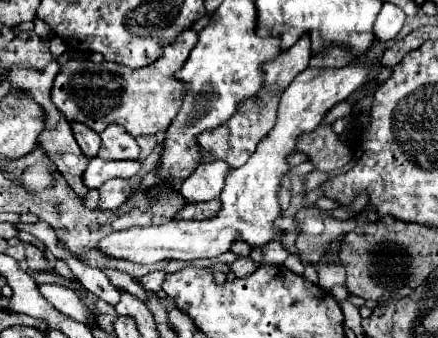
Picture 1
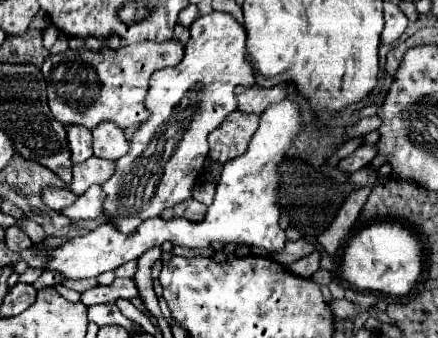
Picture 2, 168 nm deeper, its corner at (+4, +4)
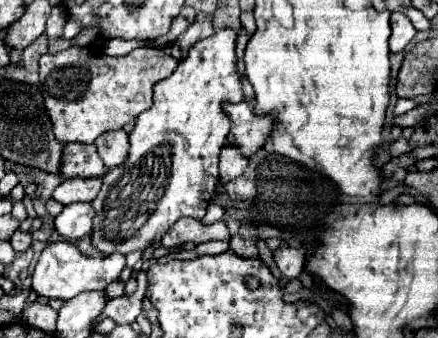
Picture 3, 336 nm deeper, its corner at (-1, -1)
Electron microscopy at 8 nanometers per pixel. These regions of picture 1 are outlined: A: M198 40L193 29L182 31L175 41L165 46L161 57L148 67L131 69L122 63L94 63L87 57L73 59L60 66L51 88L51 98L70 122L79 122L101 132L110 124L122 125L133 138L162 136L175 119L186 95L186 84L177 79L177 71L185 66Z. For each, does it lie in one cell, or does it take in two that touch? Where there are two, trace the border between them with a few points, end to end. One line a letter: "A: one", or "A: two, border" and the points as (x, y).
A: one

